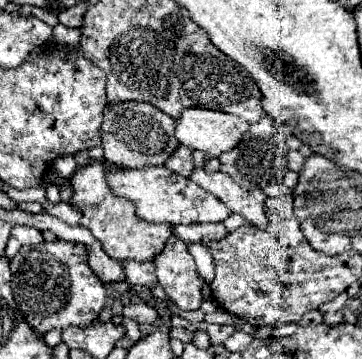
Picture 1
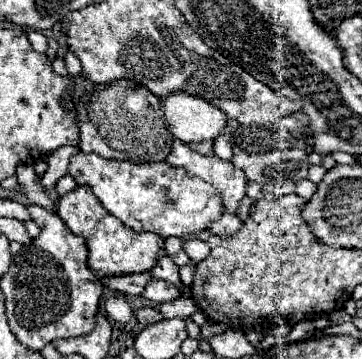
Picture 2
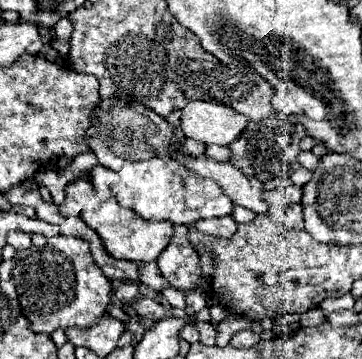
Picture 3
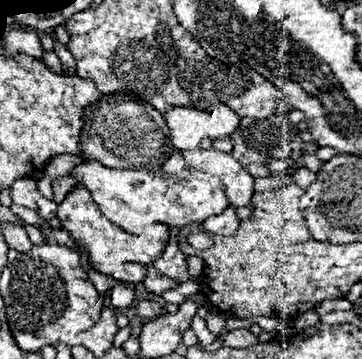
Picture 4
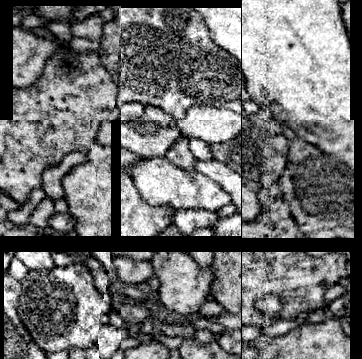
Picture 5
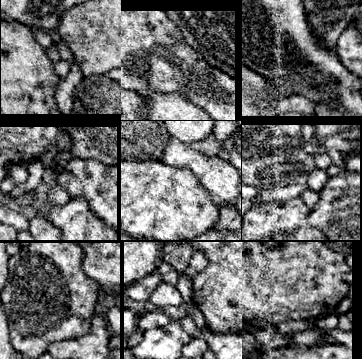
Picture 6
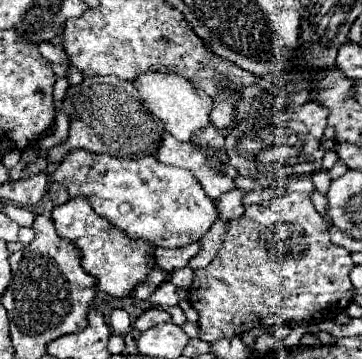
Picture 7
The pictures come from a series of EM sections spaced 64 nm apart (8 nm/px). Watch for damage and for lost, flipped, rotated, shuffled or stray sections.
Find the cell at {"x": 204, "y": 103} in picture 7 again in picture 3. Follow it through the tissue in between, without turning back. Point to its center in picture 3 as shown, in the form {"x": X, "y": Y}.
{"x": 209, "y": 123}

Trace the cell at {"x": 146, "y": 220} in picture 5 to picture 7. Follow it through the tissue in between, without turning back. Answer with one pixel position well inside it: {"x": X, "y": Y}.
{"x": 119, "y": 265}

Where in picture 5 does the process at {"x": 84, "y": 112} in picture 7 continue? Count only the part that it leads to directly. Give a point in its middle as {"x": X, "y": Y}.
{"x": 145, "y": 125}

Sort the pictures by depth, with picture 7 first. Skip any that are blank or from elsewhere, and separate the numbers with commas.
7, 6, 2, 4, 3, 1, 5

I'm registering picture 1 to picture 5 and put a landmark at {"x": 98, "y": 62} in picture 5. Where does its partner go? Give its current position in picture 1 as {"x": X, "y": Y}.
{"x": 84, "y": 45}

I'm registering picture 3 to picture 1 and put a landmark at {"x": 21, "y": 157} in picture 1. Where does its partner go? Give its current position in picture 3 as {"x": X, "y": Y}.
{"x": 15, "y": 162}

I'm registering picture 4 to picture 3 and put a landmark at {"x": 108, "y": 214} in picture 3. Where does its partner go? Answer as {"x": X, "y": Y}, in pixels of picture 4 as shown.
{"x": 99, "y": 226}

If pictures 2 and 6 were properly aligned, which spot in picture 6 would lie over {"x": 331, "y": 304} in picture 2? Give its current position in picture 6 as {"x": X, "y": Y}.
{"x": 321, "y": 306}

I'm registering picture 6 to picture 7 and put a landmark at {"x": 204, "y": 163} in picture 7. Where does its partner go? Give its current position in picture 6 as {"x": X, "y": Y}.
{"x": 203, "y": 164}

